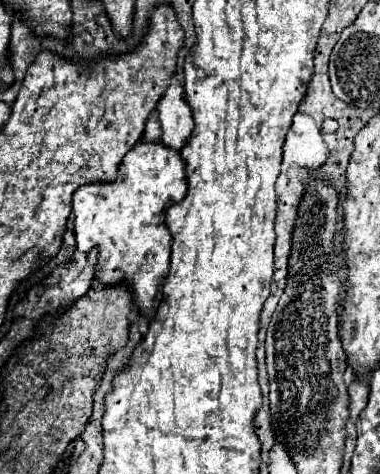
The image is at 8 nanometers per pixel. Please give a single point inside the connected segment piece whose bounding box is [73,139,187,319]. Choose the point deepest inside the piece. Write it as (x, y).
(124, 218)

